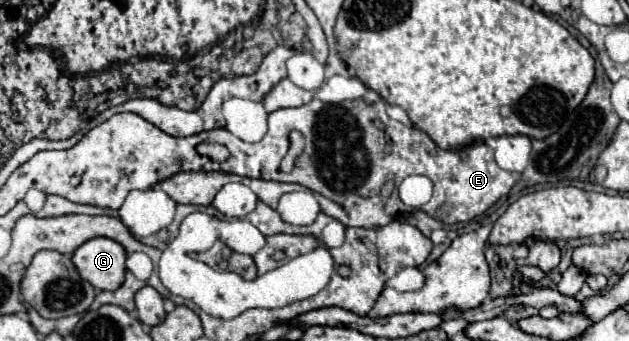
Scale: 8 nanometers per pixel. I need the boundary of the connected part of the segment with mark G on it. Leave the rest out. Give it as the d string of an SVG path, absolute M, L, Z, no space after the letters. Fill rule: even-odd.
M94 237L74 251L72 261L80 277L96 289L114 291L124 283L126 251L118 241Z

